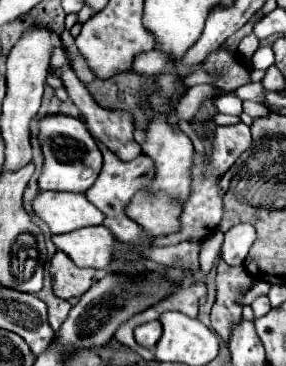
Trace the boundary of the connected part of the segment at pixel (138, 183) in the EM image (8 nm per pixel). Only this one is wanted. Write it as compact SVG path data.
M101 149L101 153L103 153L103 159L105 159L103 169L101 169L97 181L85 191L85 197L105 215L103 225L113 233L113 237L117 241L121 241L121 243L137 241L139 239L139 225L135 225L135 221L131 221L127 215L123 215L123 207L127 207L127 201L151 181L153 173L155 173L155 169L151 165L151 159L139 155L135 161L123 163L117 157L111 157L111 153L107 153L107 149Z

